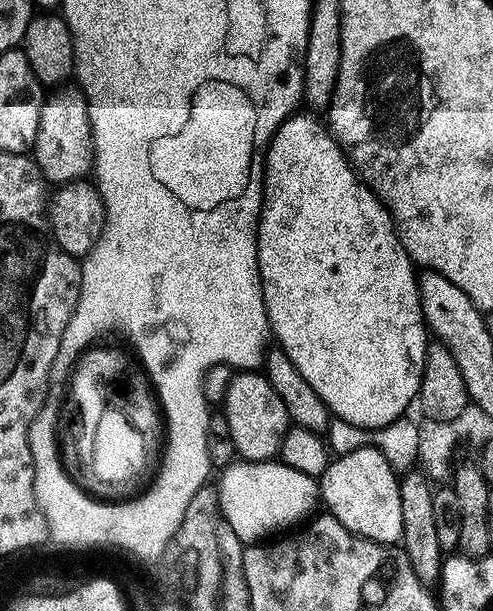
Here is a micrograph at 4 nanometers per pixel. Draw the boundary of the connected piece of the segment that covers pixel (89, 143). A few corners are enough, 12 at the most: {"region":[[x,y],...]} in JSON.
{"region":[[78,87],[44,99],[33,149],[48,185],[92,175],[95,132]]}

